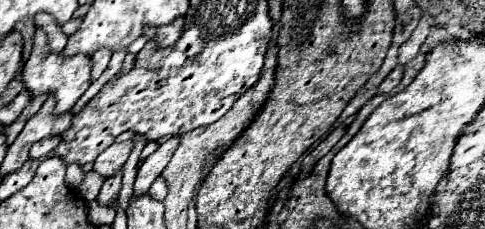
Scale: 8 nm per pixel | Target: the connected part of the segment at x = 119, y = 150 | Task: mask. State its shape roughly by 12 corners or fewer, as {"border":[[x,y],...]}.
{"border":[[133,140],[115,142],[95,160],[95,172],[109,178],[127,162]]}

